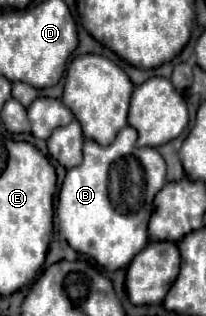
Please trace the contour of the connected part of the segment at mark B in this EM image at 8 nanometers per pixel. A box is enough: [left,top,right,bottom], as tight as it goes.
[55,127,165,271]

